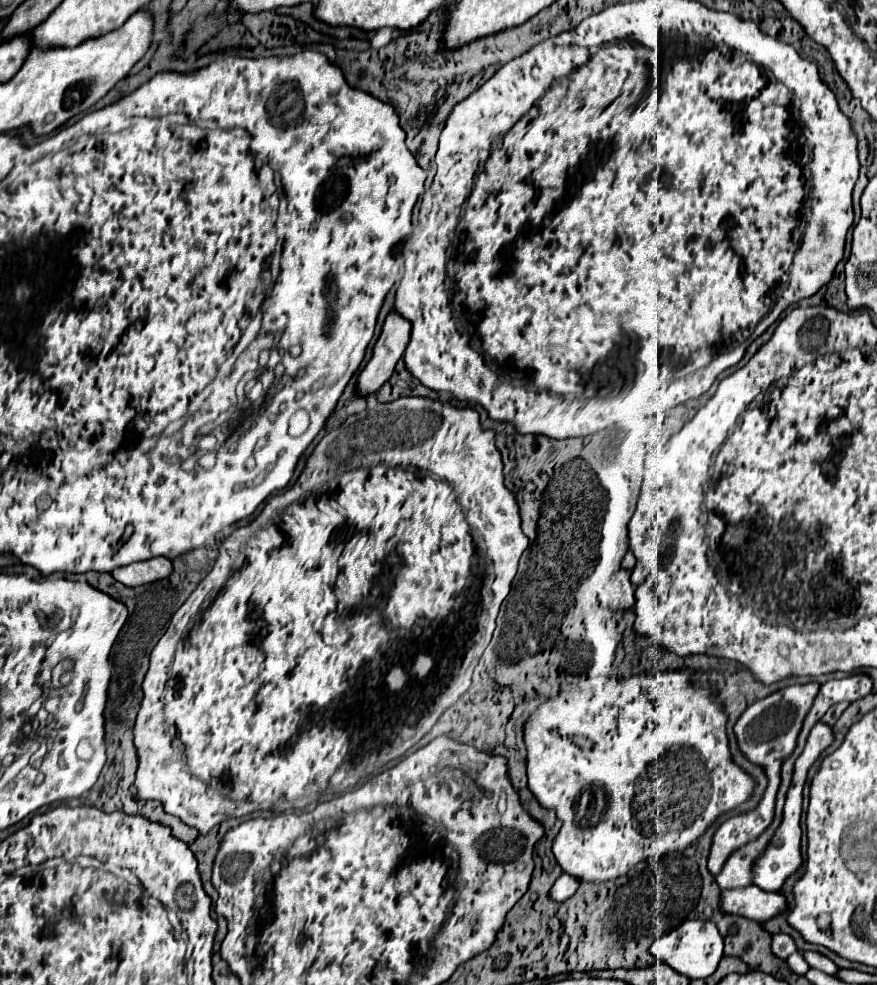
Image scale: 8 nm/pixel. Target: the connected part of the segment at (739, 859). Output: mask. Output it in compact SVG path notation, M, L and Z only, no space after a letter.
M767 829L757 841L751 841L751 843L743 845L741 849L737 849L727 859L723 871L715 877L723 891L725 889L737 889L737 887L751 885L751 871L755 867L755 859L759 859L759 855L767 849L767 843L771 841L773 833L775 831Z

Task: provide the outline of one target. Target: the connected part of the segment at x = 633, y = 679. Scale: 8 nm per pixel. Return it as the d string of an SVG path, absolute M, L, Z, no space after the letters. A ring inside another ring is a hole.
M685 667L685 669L677 669L677 671L659 671L655 675L639 673L639 675L631 675L631 677L625 677L625 679L615 677L615 675L587 677L585 681L581 681L577 685L567 685L567 683L559 685L559 693L555 697L551 697L547 703L539 705L527 717L527 723L523 723L523 743L527 747L529 791L537 797L541 807L557 811L557 819L561 819L561 823L563 823L559 833L553 839L553 855L555 855L559 867L563 869L563 873L575 875L575 879L579 879L581 883L603 883L603 881L627 875L641 861L647 861L648 866L656 864L658 862L656 859L661 859L667 853L687 849L693 841L697 841L711 827L711 823L719 815L723 815L727 811L733 811L735 807L739 807L741 803L745 803L753 795L753 791L755 791L753 775L749 775L745 769L741 769L729 755L731 751L729 751L729 737L727 737L727 711L723 707L723 699L719 699L719 691L715 689L715 685L711 681L705 681L705 685L701 681L695 683L697 675L705 675L705 673L697 671L697 669L691 669L691 667ZM686 749L695 751L695 755L687 755L687 753L684 753ZM633 797L635 797L635 819L639 819L639 823L643 823L643 831L659 831L659 833L653 833L653 839L643 837L643 833L635 827L633 807L631 807Z

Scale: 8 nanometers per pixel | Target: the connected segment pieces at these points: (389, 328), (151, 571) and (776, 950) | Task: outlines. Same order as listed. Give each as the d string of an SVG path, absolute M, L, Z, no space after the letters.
M395 309L387 315L383 331L375 343L373 357L367 367L361 371L357 389L361 395L377 393L383 383L393 375L397 361L403 357L403 351L409 343L411 321L403 319Z
M153 557L147 561L119 567L111 575L127 587L139 587L139 585L167 579L171 575L171 571L173 571L173 567L171 567L171 561L167 557Z
M781 933L773 935L773 955L787 959L795 951L797 951L797 945L795 945L795 939L791 935L781 935Z

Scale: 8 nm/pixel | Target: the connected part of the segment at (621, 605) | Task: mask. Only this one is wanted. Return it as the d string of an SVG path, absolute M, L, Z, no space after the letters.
M619 569L619 571L609 579L607 591L605 591L605 607L609 607L609 609L619 609L619 611L633 607L633 603L635 603L635 599L633 599L635 587L631 585L629 575L631 575L629 569Z

